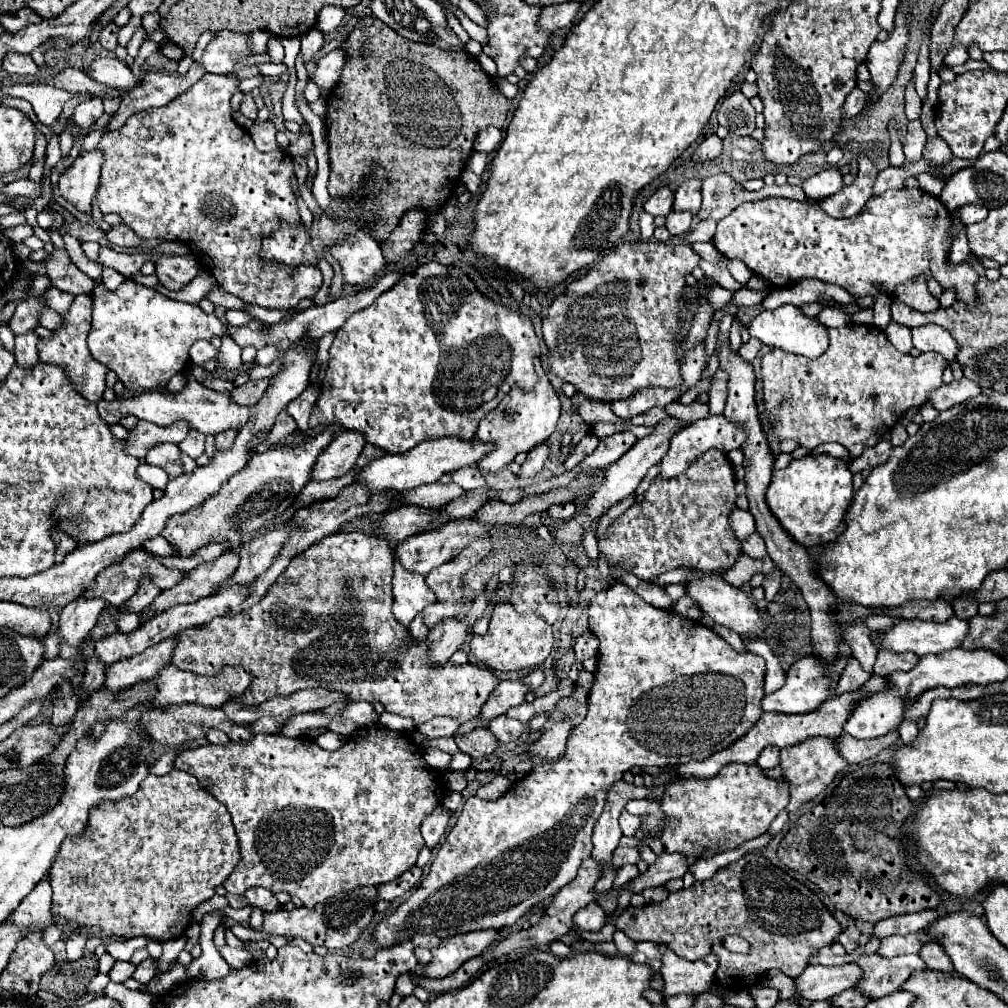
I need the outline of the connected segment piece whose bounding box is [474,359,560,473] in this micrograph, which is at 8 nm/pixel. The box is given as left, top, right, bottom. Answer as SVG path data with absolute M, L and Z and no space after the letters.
M540 359L534 361L534 369L536 369L536 375L538 375L538 381L536 381L536 385L530 391L526 391L526 393L520 391L520 389L510 391L510 395L506 395L500 401L500 407L494 409L494 411L490 411L480 421L480 425L478 425L476 433L474 433L474 441L492 443L494 451L490 451L488 455L484 455L474 465L476 469L496 473L502 467L510 465L518 453L532 451L536 445L544 443L554 433L558 417L560 417L560 399L558 399L556 389L546 379L546 373L544 373L544 369L540 365Z

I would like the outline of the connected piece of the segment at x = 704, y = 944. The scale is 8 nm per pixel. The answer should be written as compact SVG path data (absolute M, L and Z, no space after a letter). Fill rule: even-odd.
M748 853L740 861L722 867L710 881L696 881L688 889L670 893L660 903L628 907L606 921L614 923L632 941L664 943L684 959L716 955L716 983L724 989L742 989L742 983L752 987L770 969L778 969L788 977L800 975L806 961L842 931L840 923L810 889L758 853ZM726 935L740 935L750 943L750 951L728 951L722 943Z

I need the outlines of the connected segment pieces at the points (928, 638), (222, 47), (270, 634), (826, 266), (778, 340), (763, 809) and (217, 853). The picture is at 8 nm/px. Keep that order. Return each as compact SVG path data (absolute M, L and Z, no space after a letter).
M950 617L946 623L920 621L920 619L902 619L892 627L880 631L876 637L882 649L892 653L912 651L918 657L926 653L942 653L960 645L966 637L968 621Z
M224 29L224 31L218 31L216 37L208 43L200 63L210 73L228 75L236 71L234 67L236 57L250 57L250 55L254 53L248 47L248 35Z
M360 531L328 535L326 539L320 539L318 543L314 543L308 549L304 549L302 553L298 553L298 557L294 557L290 561L290 565L286 567L286 571L276 579L274 587L270 587L270 591L266 593L266 599L262 599L262 603L256 603L256 607L248 607L234 617L216 617L202 627L192 627L192 629L178 631L176 633L178 643L174 647L174 653L172 653L170 661L172 661L172 665L176 665L182 671L190 671L190 673L204 675L204 677L214 677L226 665L240 665L244 671L248 671L252 675L250 687L244 691L242 697L236 699L236 701L246 703L246 705L260 705L262 701L268 701L272 697L278 697L278 695L286 697L286 695L292 695L296 691L302 691L302 689L312 689L312 687L324 687L326 689L328 687L332 691L340 691L340 693L348 695L350 701L368 701L368 703L380 701L386 707L388 713L410 717L410 719L414 719L416 725L426 723L432 717L454 717L458 723L466 723L480 713L488 695L496 689L498 677L490 669L482 669L482 667L476 667L472 663L466 663L466 665L456 665L452 661L446 661L442 665L432 663L432 659L428 657L428 641L416 641L410 635L410 631L400 621L394 619L394 613L392 613L392 601L394 601L394 597L392 597L392 563L394 563L394 557L392 557L392 549L386 543L386 539L366 535L366 533L360 533Z
M920 189L884 191L882 195L870 197L864 209L850 219L834 219L826 215L818 203L768 197L762 201L742 203L742 207L736 207L728 217L720 219L714 235L714 245L728 259L744 261L746 267L752 273L760 275L770 289L790 287L800 279L812 277L824 283L840 285L854 297L866 295L878 297L880 295L880 291L876 289L878 283L884 283L886 293L890 293L898 283L922 275L924 279L936 279L944 289L954 287L958 291L956 295L958 301L972 303L976 299L974 283L978 279L978 273L968 263L960 263L956 267L948 265L948 251L952 245L948 239L948 227L950 213L946 211L946 207L942 207L938 197L924 193Z
M782 305L774 311L762 311L750 325L750 335L760 339L764 345L778 347L782 351L790 351L808 359L820 357L828 349L828 329L816 317L808 317L800 307Z
M730 763L704 781L670 781L660 799L662 813L666 815L666 825L662 827L660 837L666 851L678 851L700 859L736 849L742 843L764 835L774 817L786 809L788 791L782 779L768 779L760 771L758 765L746 767L742 763Z
M172 769L168 775L156 777L156 775L148 775L142 783L140 789L132 795L132 797L124 797L116 803L110 801L102 801L96 807L90 809L88 815L88 825L86 829L76 835L76 837L66 837L66 841L62 843L58 857L50 869L52 875L52 889L54 889L54 903L52 903L52 915L58 921L66 921L72 923L74 927L86 927L86 929L94 929L94 931L102 931L104 935L112 935L112 937L154 937L154 939L162 939L162 941L170 941L170 939L178 939L184 937L186 929L190 927L190 913L206 899L210 899L214 895L214 887L222 885L224 879L232 873L234 865L238 865L240 859L240 847L238 847L238 839L234 833L234 825L230 819L230 813L226 811L226 807L222 807L222 803L218 803L210 793L206 793L198 779L194 779L192 775Z

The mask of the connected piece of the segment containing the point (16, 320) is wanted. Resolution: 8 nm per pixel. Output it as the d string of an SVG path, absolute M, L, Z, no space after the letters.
M44 295L38 297L38 299L28 299L28 301L18 303L14 315L12 315L10 321L8 321L12 333L14 333L14 335L24 335L24 333L32 331L32 329L38 325L38 309L40 309L42 305L46 305Z

